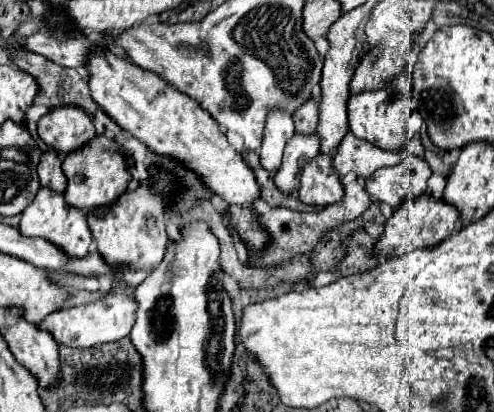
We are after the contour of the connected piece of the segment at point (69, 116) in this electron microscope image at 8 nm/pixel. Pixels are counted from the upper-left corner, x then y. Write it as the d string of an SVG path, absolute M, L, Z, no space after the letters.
M59 106L55 110L49 110L39 120L37 130L39 138L59 154L69 154L95 136L91 116L85 114L81 106Z

